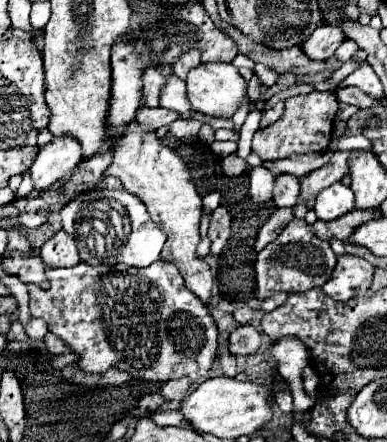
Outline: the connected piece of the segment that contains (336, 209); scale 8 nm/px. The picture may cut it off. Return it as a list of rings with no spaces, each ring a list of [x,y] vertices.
[[[336,182],[336,184],[324,188],[316,196],[314,212],[320,220],[330,222],[330,220],[336,220],[336,218],[352,212],[354,208],[356,208],[354,192],[348,186],[344,186],[342,182]]]

